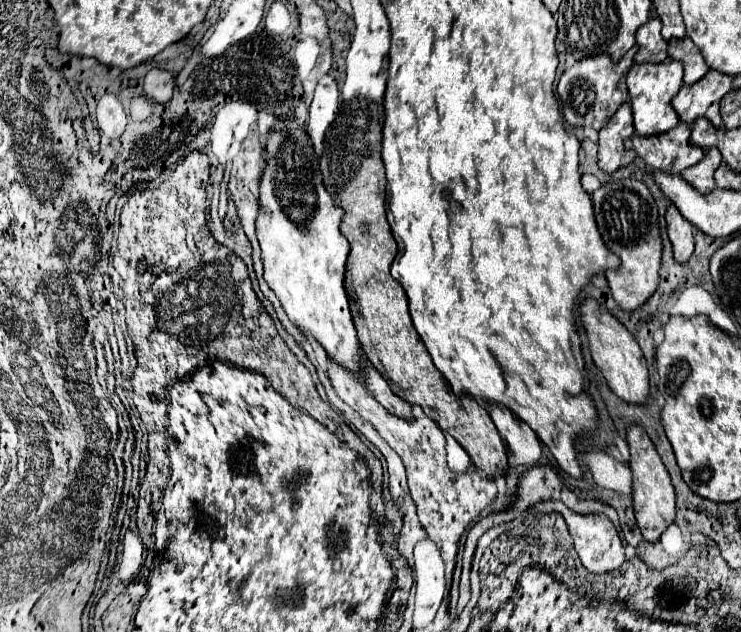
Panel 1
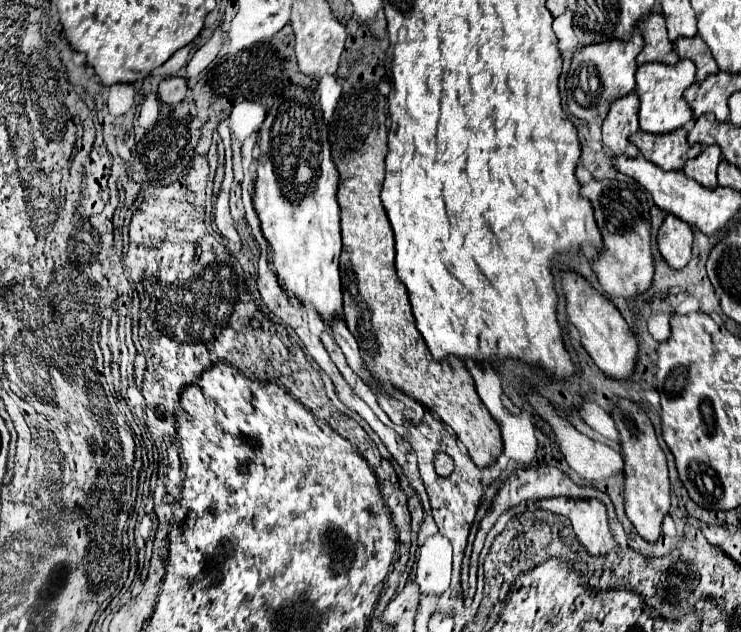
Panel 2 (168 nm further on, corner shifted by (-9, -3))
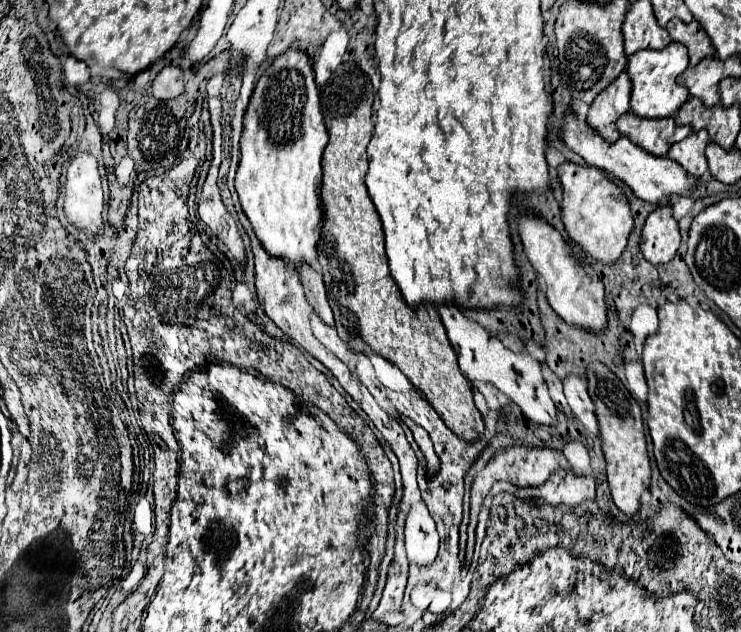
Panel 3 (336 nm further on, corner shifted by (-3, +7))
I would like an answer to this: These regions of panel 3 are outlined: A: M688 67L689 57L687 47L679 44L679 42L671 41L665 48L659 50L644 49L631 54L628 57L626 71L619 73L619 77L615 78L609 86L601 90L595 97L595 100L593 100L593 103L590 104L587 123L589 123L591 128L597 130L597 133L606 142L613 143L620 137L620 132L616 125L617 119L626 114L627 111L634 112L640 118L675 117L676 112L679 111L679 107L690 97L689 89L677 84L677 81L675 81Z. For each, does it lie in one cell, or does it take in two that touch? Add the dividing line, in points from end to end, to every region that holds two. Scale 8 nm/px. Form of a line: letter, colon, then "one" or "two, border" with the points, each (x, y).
A: two, border (626, 71), (625, 73), (631, 83), (630, 110)

